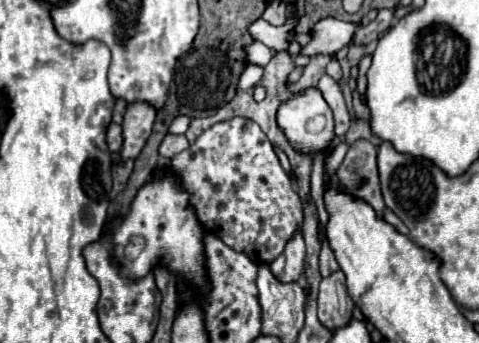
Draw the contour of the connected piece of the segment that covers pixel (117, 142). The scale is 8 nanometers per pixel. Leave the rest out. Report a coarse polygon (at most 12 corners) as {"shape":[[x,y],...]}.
{"shape":[[108,125],[106,143],[110,151],[120,151],[122,129]]}

